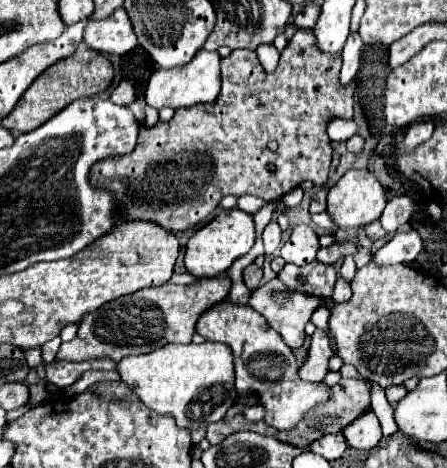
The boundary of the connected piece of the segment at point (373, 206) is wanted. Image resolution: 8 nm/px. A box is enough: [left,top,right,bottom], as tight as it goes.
[326,170,386,230]

